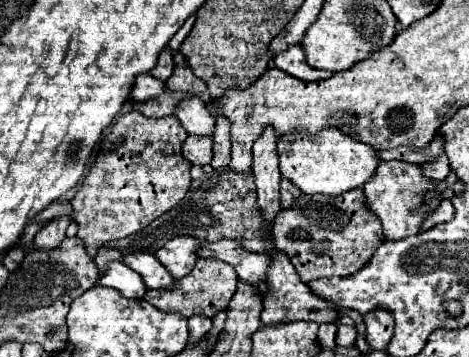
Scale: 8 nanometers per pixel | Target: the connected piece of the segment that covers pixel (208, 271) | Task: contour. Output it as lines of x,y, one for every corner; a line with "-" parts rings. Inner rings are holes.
198,258
194,270
186,278
176,280
176,286
172,286
172,290
146,290
144,300
162,312
176,312
176,314
190,318
194,316
194,310
198,308
202,316
214,318
220,310
226,310
230,298
236,292
237,282
236,271
229,264
220,262
220,260
212,260
212,258
208,260

